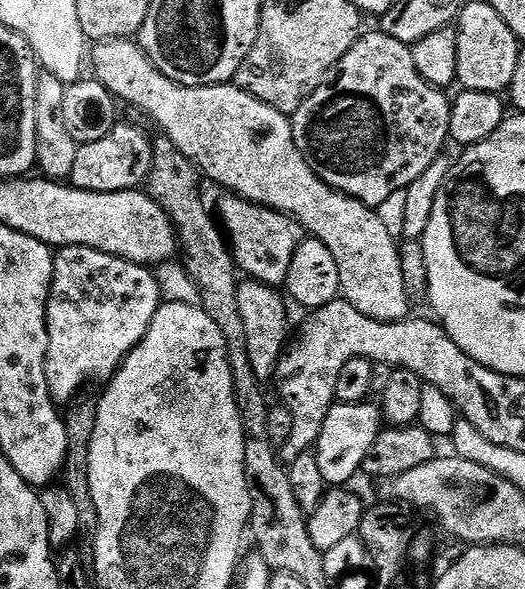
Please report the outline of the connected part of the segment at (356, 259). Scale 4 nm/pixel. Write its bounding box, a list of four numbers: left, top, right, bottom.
[89,39,413,322]

